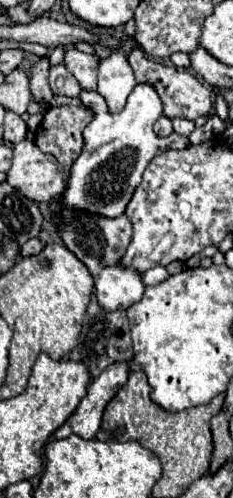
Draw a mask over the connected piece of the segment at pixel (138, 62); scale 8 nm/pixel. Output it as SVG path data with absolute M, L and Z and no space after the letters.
M130 19L126 25L124 25L124 37L132 41L132 49L130 49L130 55L128 55L128 63L130 67L134 69L134 75L136 75L136 81L142 83L142 81L148 81L154 85L154 89L158 91L162 103L164 103L164 115L166 117L184 117L184 119L196 119L196 117L202 117L202 115L210 115L212 113L212 99L210 99L210 91L206 89L206 85L196 77L192 75L190 71L178 71L176 67L170 67L170 65L160 65L156 61L150 61L146 59L146 55L142 53L140 45L136 43L136 23Z

